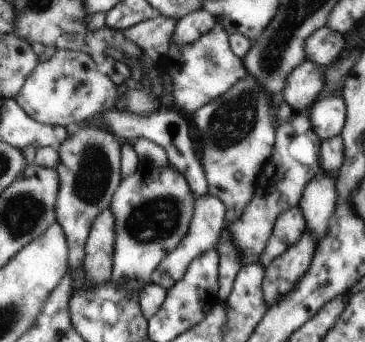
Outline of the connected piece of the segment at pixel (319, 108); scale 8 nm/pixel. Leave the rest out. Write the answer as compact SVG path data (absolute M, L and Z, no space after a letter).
M334 95L315 101L309 107L309 121L321 140L341 135L347 123L347 109L342 96Z

